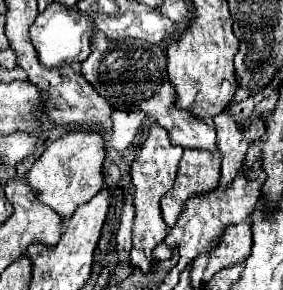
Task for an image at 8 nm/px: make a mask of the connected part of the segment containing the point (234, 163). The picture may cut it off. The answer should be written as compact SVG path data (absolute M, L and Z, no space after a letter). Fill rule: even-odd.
M228 110L218 114L214 118L216 122L216 134L218 134L218 150L222 152L222 178L220 178L220 188L230 188L230 182L234 182L234 176L238 176L244 156L254 140L266 132L266 126L262 120L254 120L250 126L242 128L238 126Z

